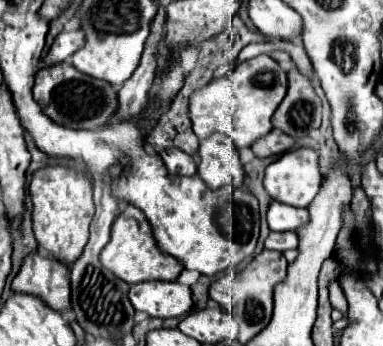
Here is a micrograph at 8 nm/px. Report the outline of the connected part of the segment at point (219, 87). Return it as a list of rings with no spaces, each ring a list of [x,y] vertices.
[[[268,54],[240,62],[226,76],[214,78],[210,84],[206,84],[206,88],[192,92],[188,110],[194,134],[198,138],[206,138],[212,132],[222,132],[234,140],[236,148],[246,148],[272,130],[270,118],[284,100],[286,88],[286,72]]]

